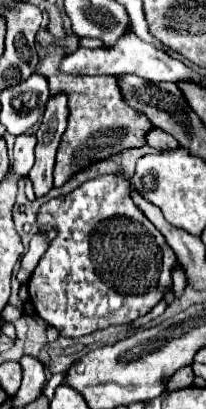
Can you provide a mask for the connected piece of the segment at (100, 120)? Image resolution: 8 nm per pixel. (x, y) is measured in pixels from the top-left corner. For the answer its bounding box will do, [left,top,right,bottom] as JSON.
[37,45,153,187]

